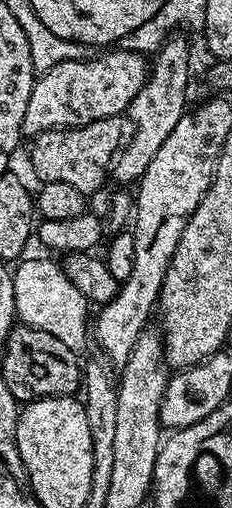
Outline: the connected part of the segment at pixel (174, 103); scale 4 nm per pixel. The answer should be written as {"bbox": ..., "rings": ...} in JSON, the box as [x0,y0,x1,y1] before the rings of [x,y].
{"bbox":[110,37,190,184],"rings":[[[180,37],[169,38],[151,59],[148,78],[142,84],[138,96],[134,96],[134,100],[127,108],[127,121],[131,125],[132,122],[136,125],[136,131],[133,134],[131,131],[130,137],[123,143],[120,153],[117,154],[116,161],[112,163],[110,174],[113,179],[132,182],[131,184],[139,183],[146,168],[150,168],[150,160],[154,160],[166,136],[174,132],[174,124],[178,124],[178,120],[182,120],[186,112],[186,107],[189,105],[187,102],[188,81],[190,81],[187,64],[189,39]]]}

